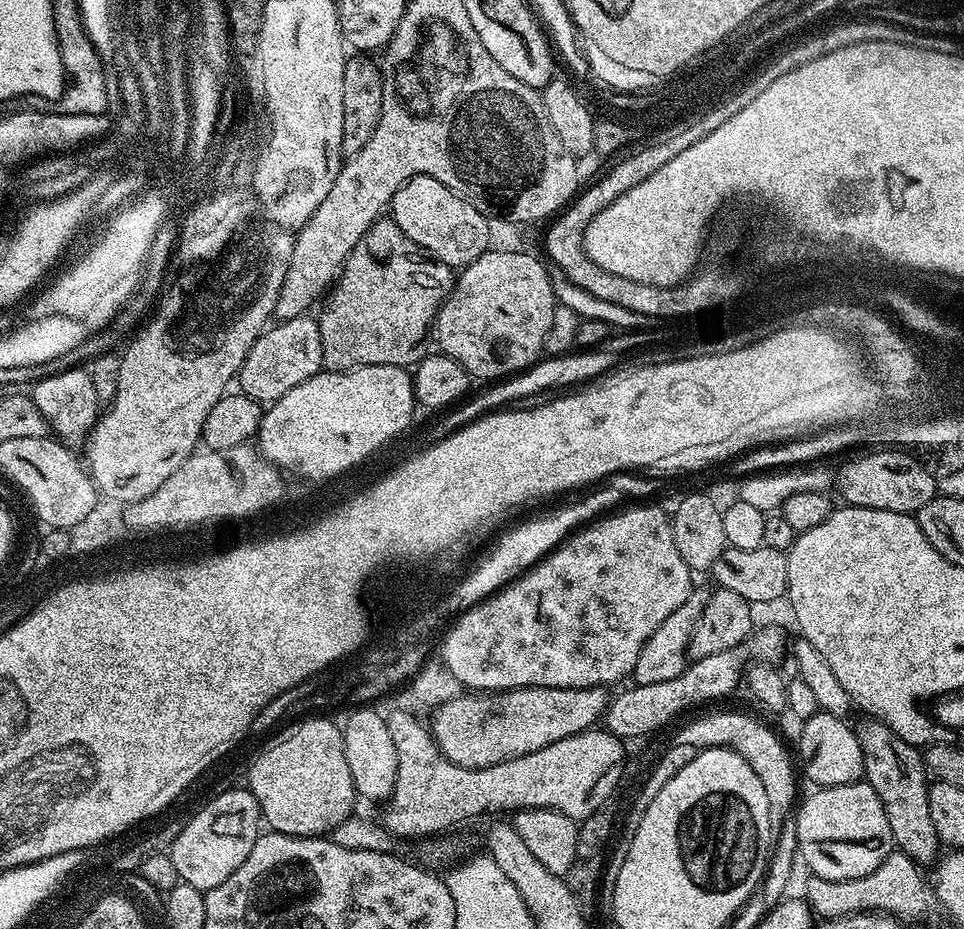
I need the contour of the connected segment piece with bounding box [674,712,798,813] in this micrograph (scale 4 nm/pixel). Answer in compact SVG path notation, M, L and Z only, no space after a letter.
M712 712L709 716L700 716L693 724L688 724L676 736L675 743L683 745L694 745L700 750L706 748L731 748L741 756L750 766L750 770L754 770L754 774L758 774L758 782L762 782L762 790L766 790L766 798L770 802L770 806L774 810L780 808L784 812L791 813L797 807L798 796L796 800L796 772L798 776L798 768L794 763L794 756L788 753L788 748L782 741L776 737L776 732L772 728L767 728L760 720L755 720L752 716L747 716L744 712Z

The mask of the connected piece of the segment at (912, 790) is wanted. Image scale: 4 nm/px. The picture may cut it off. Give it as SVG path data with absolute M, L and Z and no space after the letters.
M864 716L860 720L854 727L863 752L863 777L886 810L895 847L922 866L933 863L939 857L940 843L930 817L928 771L923 753L915 745L898 738L876 717Z

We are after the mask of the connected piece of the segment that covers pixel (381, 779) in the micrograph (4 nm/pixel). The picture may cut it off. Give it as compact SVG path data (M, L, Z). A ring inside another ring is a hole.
M360 706L355 710L349 711L352 712L348 716L348 721L343 721L342 731L344 733L344 745L346 746L346 763L350 766L350 778L354 782L356 787L356 795L361 801L364 800L380 800L379 802L387 801L388 795L394 790L394 782L398 778L398 750L394 750L394 738L390 738L390 730L388 729L387 719L383 715L379 716L375 712L375 707L372 706Z

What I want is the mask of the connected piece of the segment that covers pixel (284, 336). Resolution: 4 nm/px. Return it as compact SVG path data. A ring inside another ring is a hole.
M305 314L277 323L260 333L260 337L250 346L250 354L242 362L238 373L239 391L251 400L271 402L282 398L286 390L294 390L306 378L317 376L324 368L322 358L322 338L320 326L311 315Z

